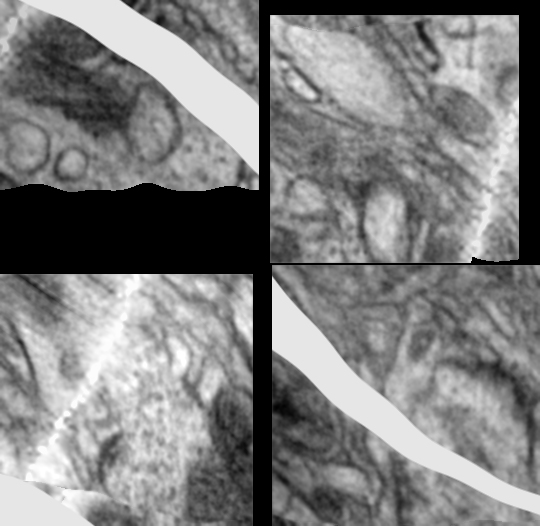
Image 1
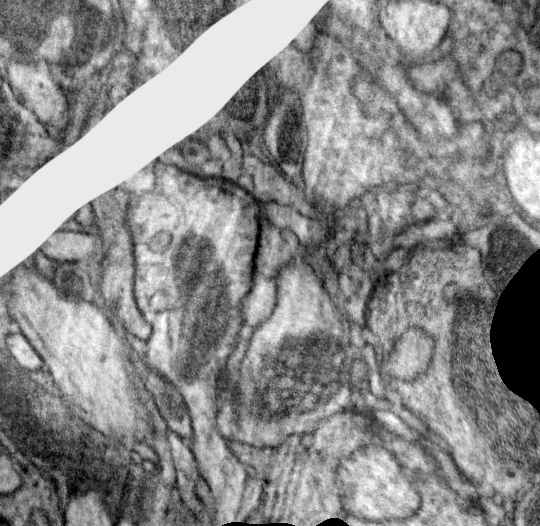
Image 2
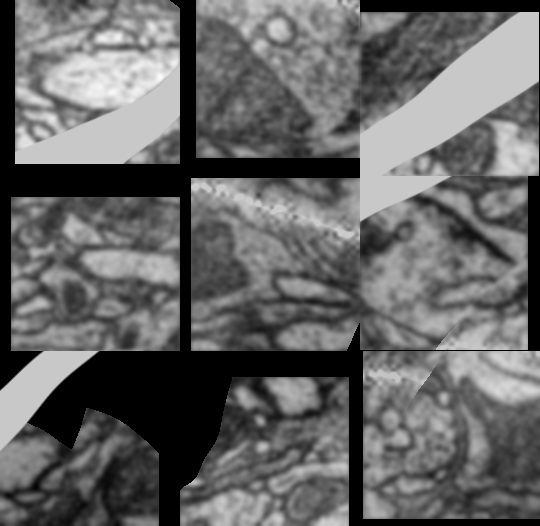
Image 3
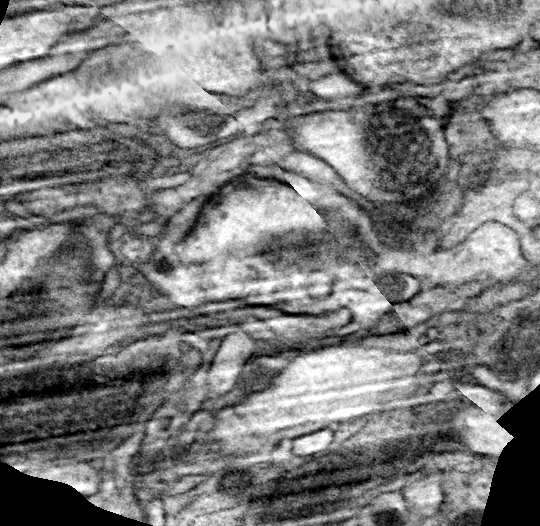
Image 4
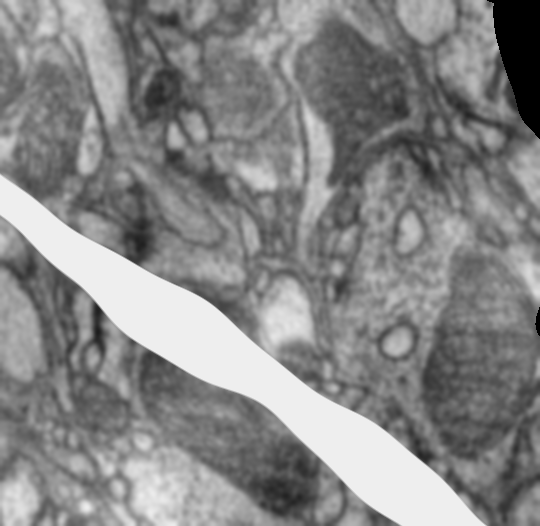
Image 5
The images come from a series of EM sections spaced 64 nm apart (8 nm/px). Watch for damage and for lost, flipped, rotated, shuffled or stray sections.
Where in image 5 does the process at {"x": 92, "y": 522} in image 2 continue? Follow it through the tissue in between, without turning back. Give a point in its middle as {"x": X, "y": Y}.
{"x": 23, "y": 495}

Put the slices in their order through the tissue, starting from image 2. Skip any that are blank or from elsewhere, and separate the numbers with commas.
2, 4, 1, 3, 5

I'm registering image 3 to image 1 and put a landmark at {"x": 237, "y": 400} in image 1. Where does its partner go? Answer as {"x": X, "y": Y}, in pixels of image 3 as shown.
{"x": 344, "y": 140}

